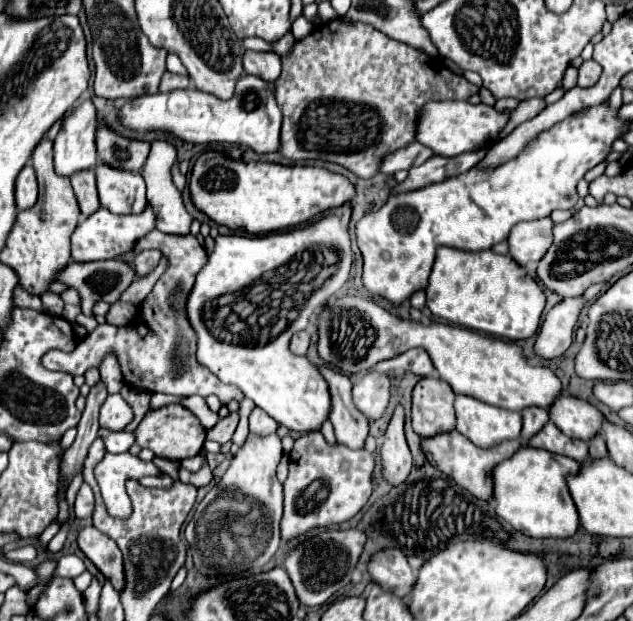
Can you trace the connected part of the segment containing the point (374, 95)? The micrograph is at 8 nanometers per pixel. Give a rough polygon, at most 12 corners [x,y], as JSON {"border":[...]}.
{"border":[[335,18],[281,56],[281,154],[359,178],[477,86]]}

